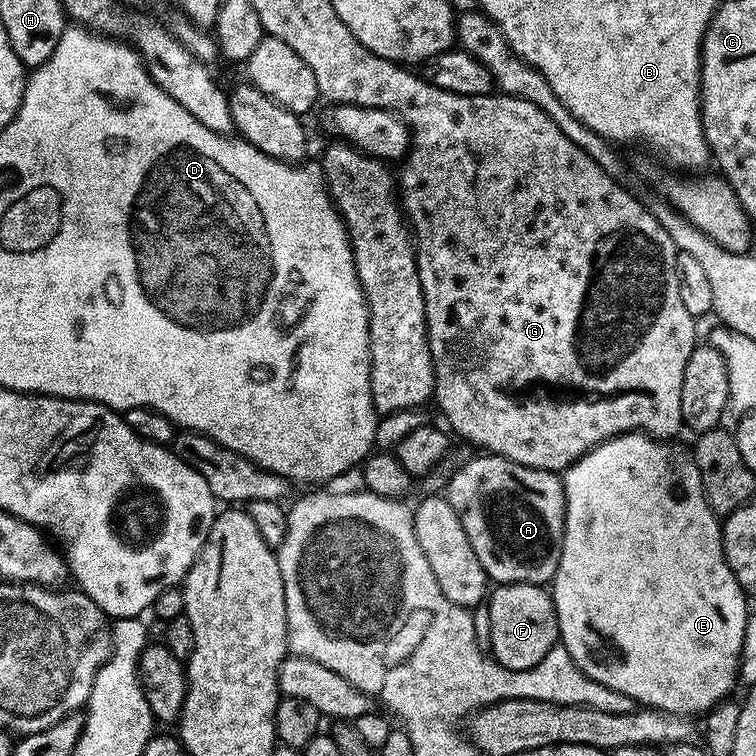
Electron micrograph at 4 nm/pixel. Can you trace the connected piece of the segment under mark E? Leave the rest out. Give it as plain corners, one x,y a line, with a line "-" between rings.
639,430
635,432
625,432
622,436
614,436
610,440
605,440
592,451
587,452
581,460
576,461
570,468
563,469
562,479
564,481
564,537
562,538
562,554
558,562
558,570
554,574
554,578
550,582
550,595
552,605
556,607
556,617
558,618
558,626
560,627
559,643
568,651
570,658
589,676
594,678
594,682
598,682
602,686
606,686
615,692
621,692
629,696
637,705
646,708
656,708
659,712
669,712
675,716
687,716
689,718
703,717
713,706
719,704
721,700
729,699
733,695
732,687
738,684
738,673
740,671
740,652
744,648
744,635
746,634
746,622
750,615
748,603
749,597
740,588
740,583
734,578
734,574
730,570
730,566
724,557
724,543
720,537
722,531
721,521
718,519
715,512
708,505
706,489
700,471
696,465
695,459
691,455
688,456
682,449
676,445
676,442
668,443
662,440
655,439

